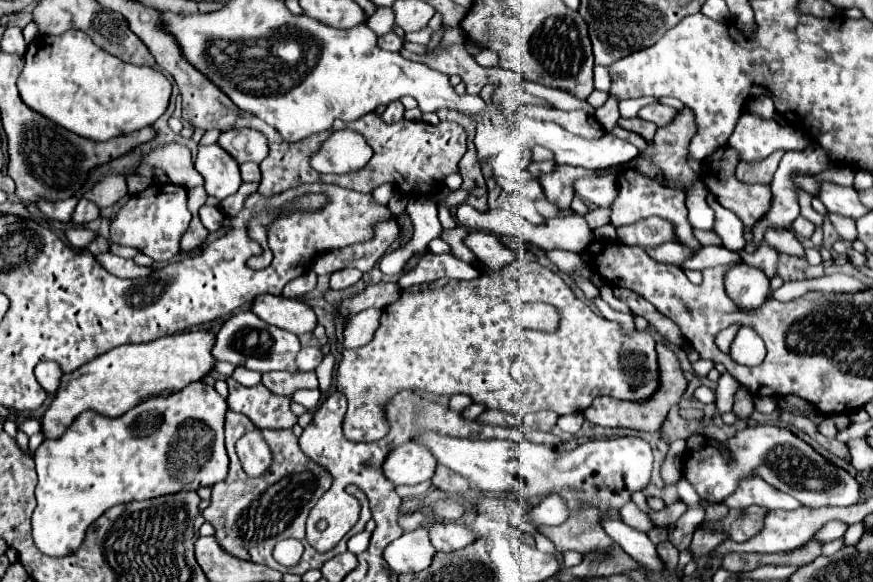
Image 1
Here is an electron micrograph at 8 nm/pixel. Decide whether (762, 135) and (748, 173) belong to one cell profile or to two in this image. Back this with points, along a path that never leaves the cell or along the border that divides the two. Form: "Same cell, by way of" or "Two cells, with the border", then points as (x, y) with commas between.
Two cells, with the border (740, 162), (750, 164), (760, 163), (763, 162), (763, 159), (766, 159), (769, 155), (775, 154), (775, 151), (784, 149)

